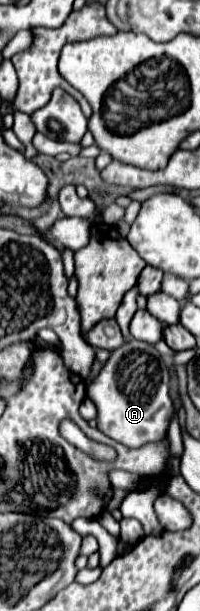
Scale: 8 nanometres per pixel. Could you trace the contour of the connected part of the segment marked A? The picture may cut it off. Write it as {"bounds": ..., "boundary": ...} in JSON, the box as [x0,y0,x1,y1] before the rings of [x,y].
{"bounds":[87,339,173,447],"boundary":[[[129,339],[111,351],[97,379],[87,387],[87,395],[99,411],[99,431],[117,443],[141,447],[143,443],[159,441],[167,435],[169,417],[173,415],[173,401],[169,397],[169,371],[159,351],[155,351],[151,343]]]}

